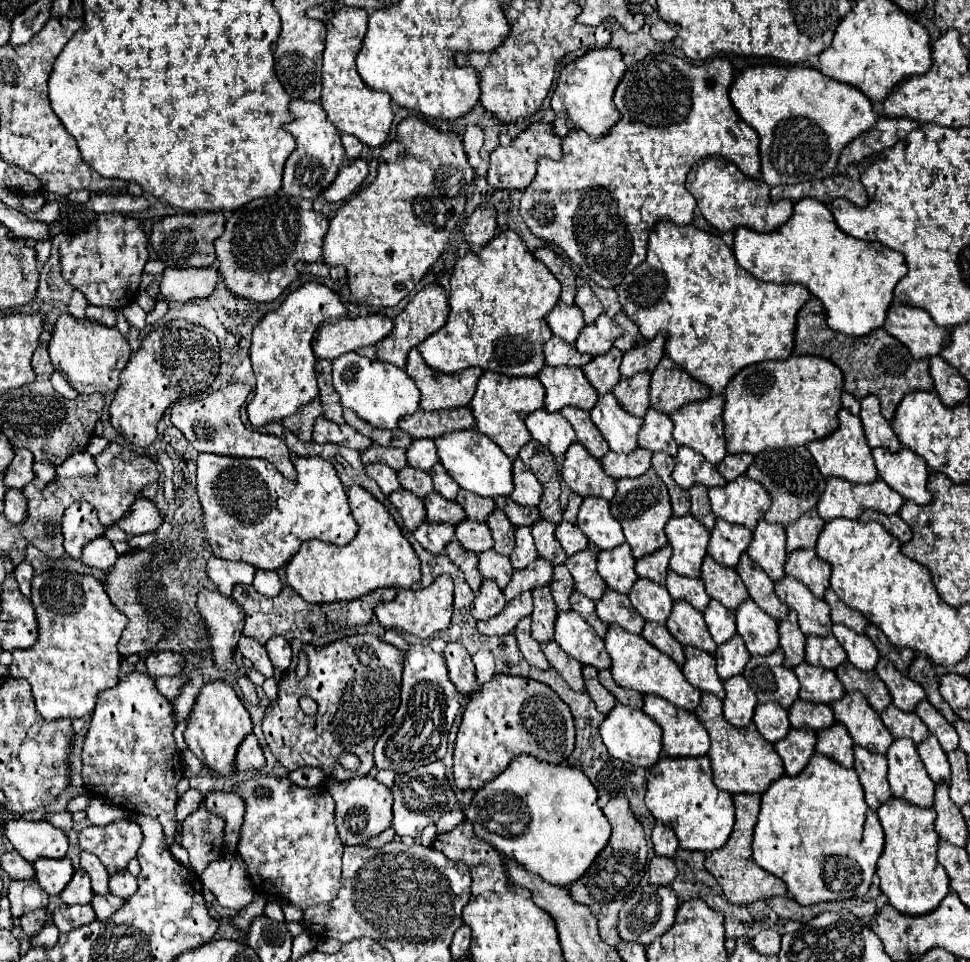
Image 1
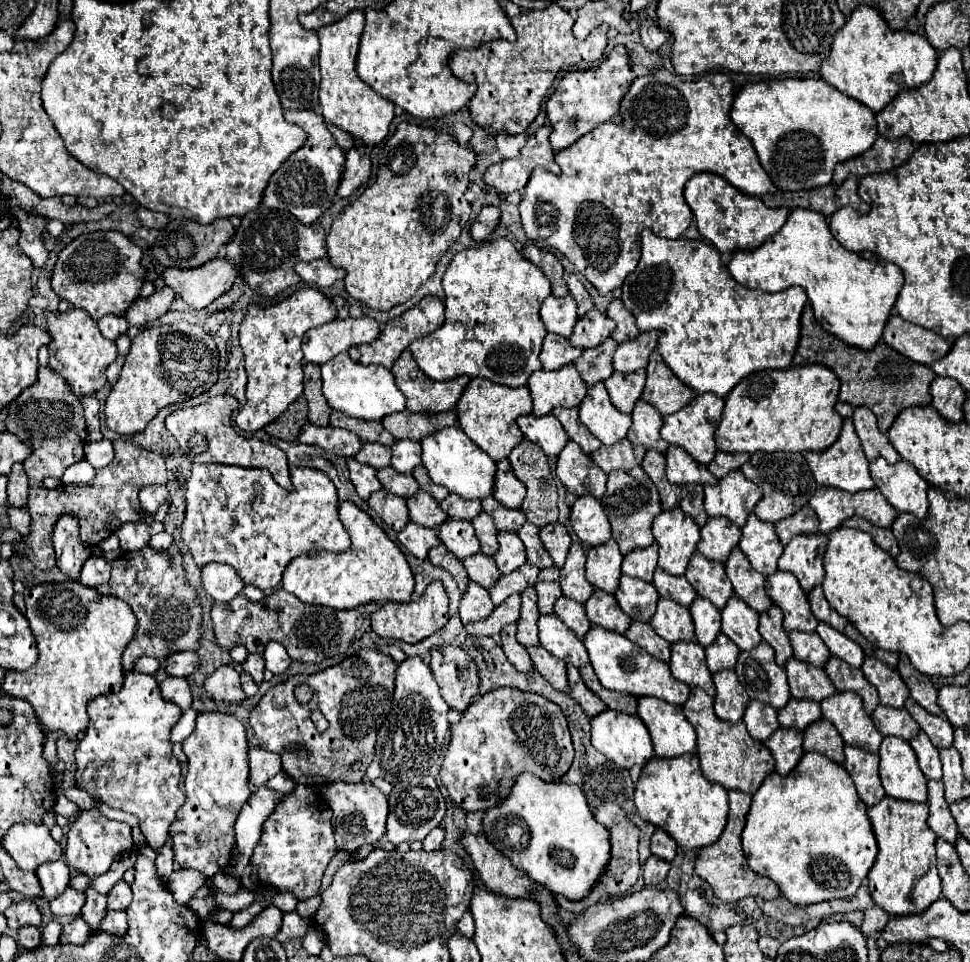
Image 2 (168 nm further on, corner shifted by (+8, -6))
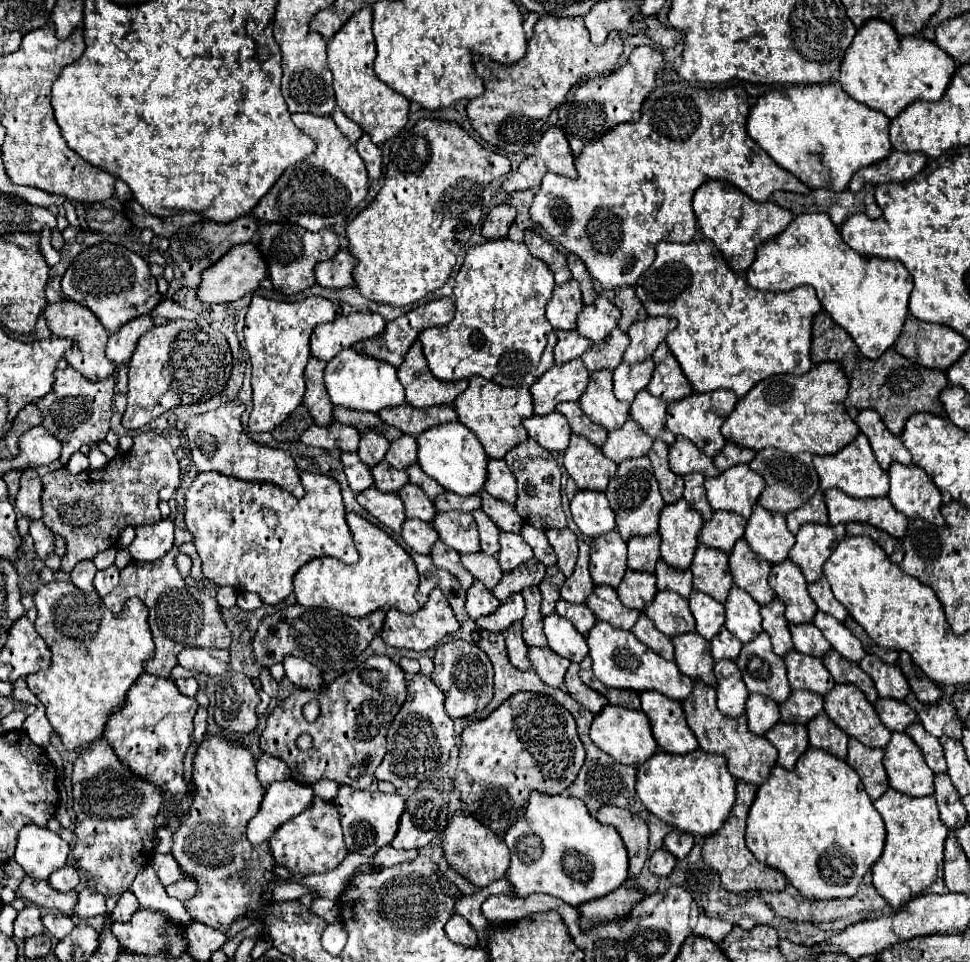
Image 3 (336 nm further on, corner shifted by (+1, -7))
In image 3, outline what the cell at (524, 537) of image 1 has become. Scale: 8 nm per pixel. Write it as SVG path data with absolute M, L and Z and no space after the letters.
M501 533L501 549L499 549L499 565L505 573L513 571L521 563L533 557L531 547L521 539L521 533Z

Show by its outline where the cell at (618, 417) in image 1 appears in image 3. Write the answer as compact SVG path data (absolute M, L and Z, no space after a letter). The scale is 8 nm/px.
M601 369L589 377L589 385L579 399L583 413L597 425L607 427L607 431L615 431L623 427L629 419L629 405L621 403L613 395L611 371Z

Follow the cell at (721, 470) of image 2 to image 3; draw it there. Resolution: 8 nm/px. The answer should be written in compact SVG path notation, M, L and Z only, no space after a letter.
M725 443L723 451L713 461L715 461L715 467L719 471L727 471L729 467L735 467L735 465L741 465L741 463L749 463L753 457L755 457L753 449L739 447L735 443Z

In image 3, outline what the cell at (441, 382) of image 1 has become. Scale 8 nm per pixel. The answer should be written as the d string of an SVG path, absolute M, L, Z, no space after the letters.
M419 341L411 345L401 367L397 369L397 375L401 385L405 387L407 403L421 409L433 405L451 405L467 389L467 381L445 383L435 379L421 353Z

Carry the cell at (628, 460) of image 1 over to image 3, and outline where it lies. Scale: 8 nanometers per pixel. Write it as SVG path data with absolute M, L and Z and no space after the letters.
M627 419L627 423L613 433L609 433L607 443L603 445L603 453L615 461L621 463L625 459L635 459L641 455L647 455L653 445L653 439L649 439L633 419Z

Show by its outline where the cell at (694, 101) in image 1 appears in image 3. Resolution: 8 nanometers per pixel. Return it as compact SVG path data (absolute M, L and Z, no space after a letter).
M667 83L663 87L657 87L649 93L649 97L645 99L643 107L641 107L641 119L639 123L621 123L617 127L613 127L611 131L607 131L601 139L589 143L579 157L575 157L575 167L577 167L577 179L569 179L563 175L555 175L549 173L545 175L541 189L537 191L533 205L529 209L529 215L533 219L533 223L537 223L553 241L557 241L559 245L563 245L569 253L575 253L587 267L587 271L591 273L593 279L597 279L603 289L619 289L625 285L635 285L639 275L653 263L653 253L655 253L655 245L659 241L677 241L677 243L689 243L693 239L693 235L697 233L697 221L695 221L695 213L691 209L691 199L697 187L701 187L705 181L709 179L719 179L719 181L729 181L733 183L737 189L745 191L745 195L749 195L755 201L767 201L771 197L773 191L791 191L791 193L809 193L811 189L805 187L799 179L795 179L793 175L789 175L785 169L781 169L745 131L745 119L749 113L749 97L745 93L745 89L741 85L733 85L733 87L725 87L725 89L697 89L689 83Z

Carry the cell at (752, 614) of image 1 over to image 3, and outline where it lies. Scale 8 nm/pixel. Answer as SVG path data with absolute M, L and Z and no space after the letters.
M733 585L725 603L725 629L729 629L741 643L753 641L763 631L759 609L759 603L747 591Z

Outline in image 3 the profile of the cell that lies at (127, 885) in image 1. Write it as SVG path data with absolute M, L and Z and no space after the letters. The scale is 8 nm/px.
M127 891L119 897L115 909L113 909L113 921L129 921L129 917L139 909L139 903L137 903L137 897Z

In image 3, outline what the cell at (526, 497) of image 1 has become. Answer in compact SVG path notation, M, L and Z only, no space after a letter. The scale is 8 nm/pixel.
M491 459L489 461L489 477L485 483L485 491L493 495L495 499L501 499L505 503L515 505L517 501L517 481L513 473L509 471L505 459Z

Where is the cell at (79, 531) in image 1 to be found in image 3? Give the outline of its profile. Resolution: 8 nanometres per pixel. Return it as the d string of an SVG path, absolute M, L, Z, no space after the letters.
M81 561L75 565L71 571L71 583L79 587L81 591L93 591L93 575L95 575L95 565L91 561Z

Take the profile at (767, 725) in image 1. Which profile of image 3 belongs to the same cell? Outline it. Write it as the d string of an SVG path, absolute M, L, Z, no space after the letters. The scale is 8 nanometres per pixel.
M759 693L749 695L745 715L749 721L749 729L755 735L765 735L765 731L769 731L771 727L775 727L781 721L779 705L773 699L759 695Z

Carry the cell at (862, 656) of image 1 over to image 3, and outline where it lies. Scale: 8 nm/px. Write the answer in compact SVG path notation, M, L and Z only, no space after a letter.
M817 611L813 623L825 635L825 639L831 643L831 647L835 651L839 651L845 659L857 663L857 661L861 661L861 657L865 657L865 651L863 651L861 641L857 637L853 637L849 633L849 629L843 623L839 623L837 619L829 617L827 613Z

